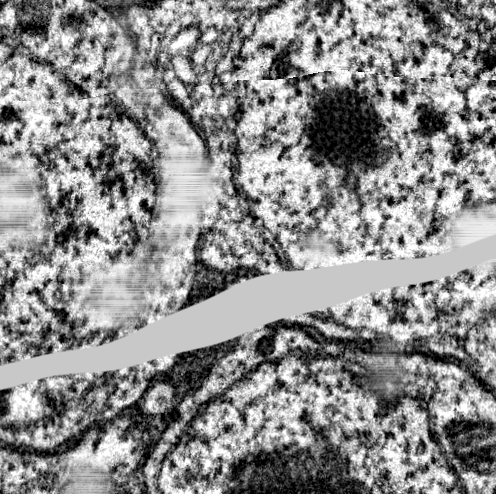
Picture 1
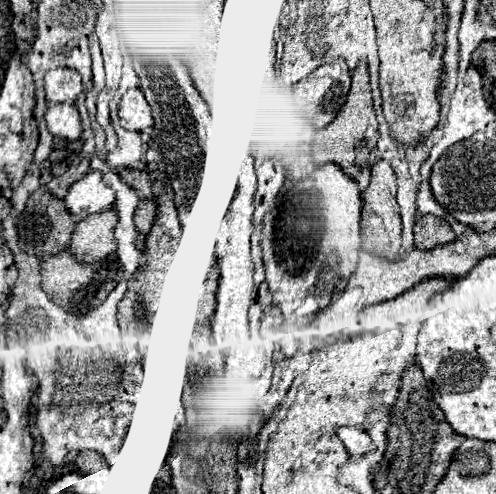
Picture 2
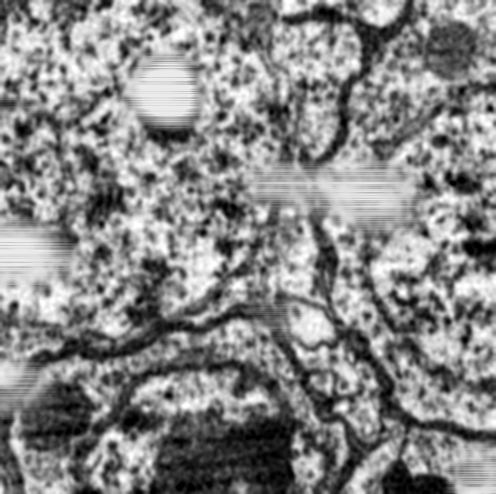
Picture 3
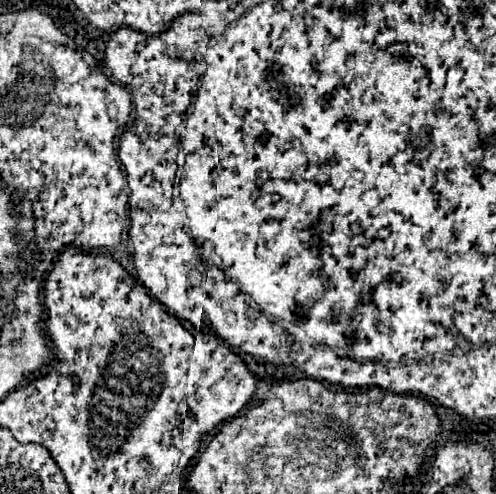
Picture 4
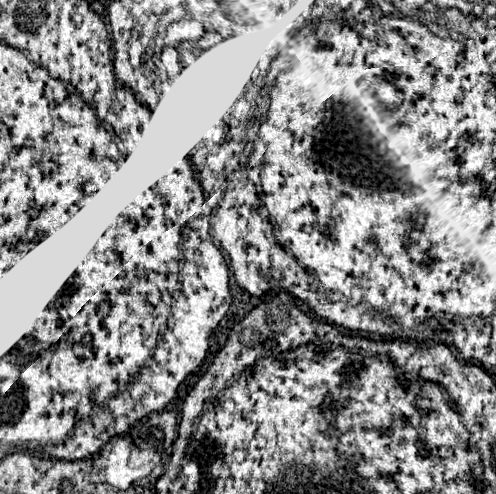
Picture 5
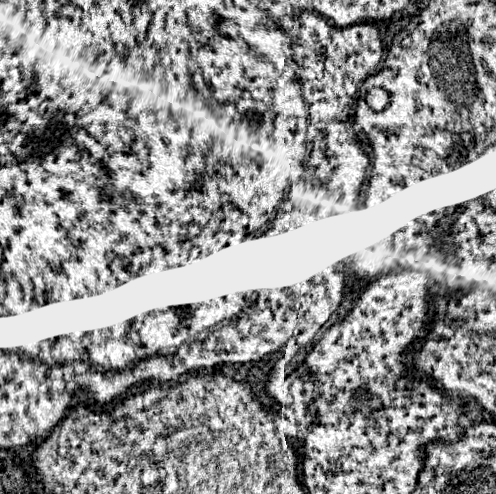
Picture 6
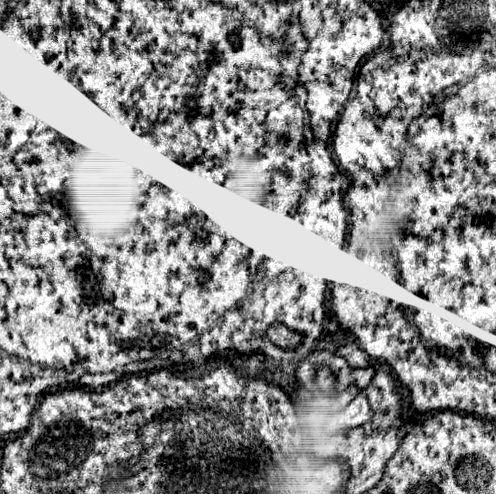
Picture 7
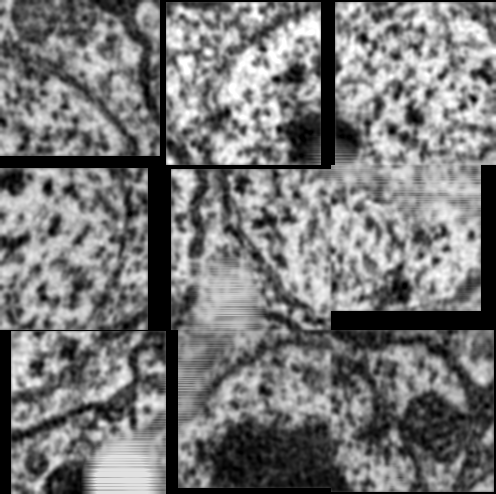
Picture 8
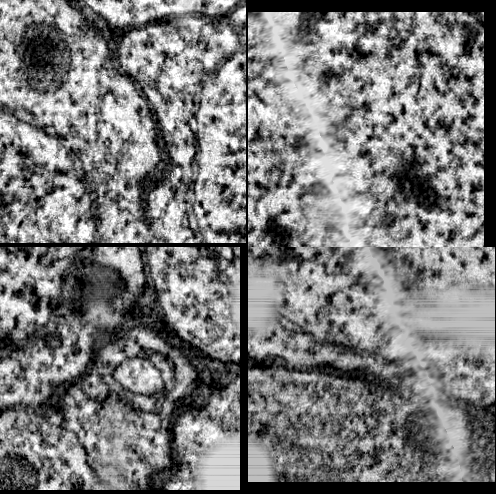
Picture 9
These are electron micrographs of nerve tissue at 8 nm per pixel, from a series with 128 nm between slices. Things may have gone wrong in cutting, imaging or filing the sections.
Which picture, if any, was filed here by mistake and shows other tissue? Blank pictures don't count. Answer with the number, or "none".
2

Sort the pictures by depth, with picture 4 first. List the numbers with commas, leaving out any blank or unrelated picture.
4, 6, 9, 7, 3, 8, 1, 5

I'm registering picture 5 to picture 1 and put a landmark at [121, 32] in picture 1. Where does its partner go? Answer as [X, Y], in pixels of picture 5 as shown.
[109, 33]

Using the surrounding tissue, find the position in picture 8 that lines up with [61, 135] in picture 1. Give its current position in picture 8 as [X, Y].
[48, 129]

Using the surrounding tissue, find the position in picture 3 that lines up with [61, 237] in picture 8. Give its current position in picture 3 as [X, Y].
[421, 250]

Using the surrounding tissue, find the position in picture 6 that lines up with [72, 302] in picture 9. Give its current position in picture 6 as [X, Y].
[409, 315]

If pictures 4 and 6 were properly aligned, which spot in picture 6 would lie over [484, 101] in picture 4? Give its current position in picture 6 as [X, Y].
[6, 75]

